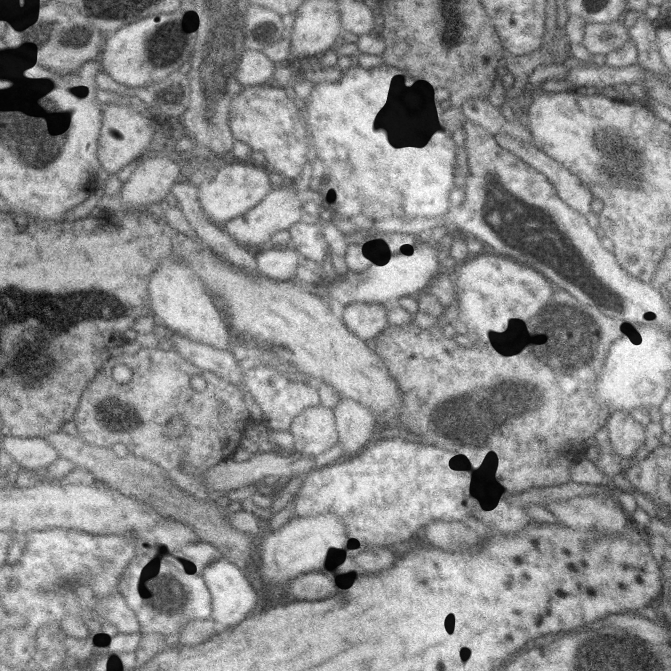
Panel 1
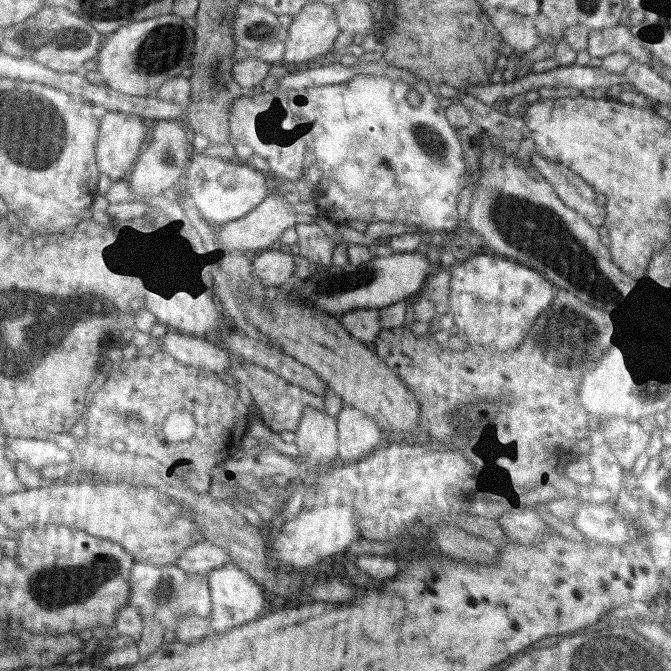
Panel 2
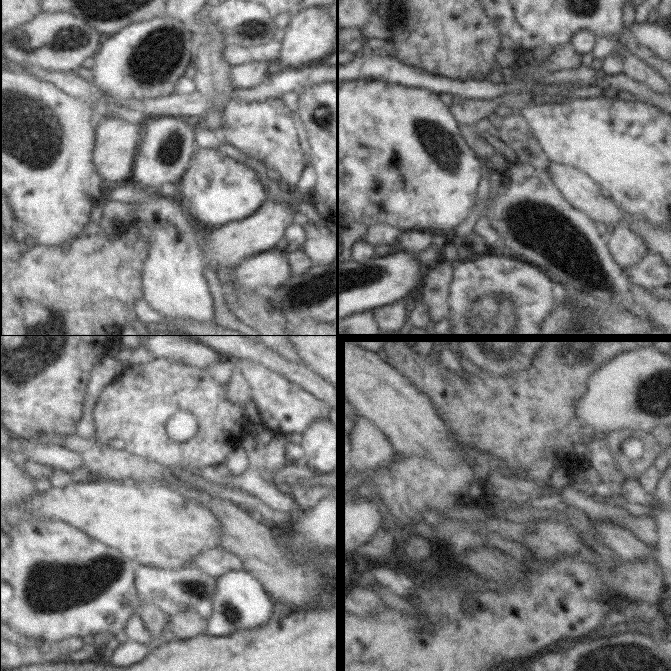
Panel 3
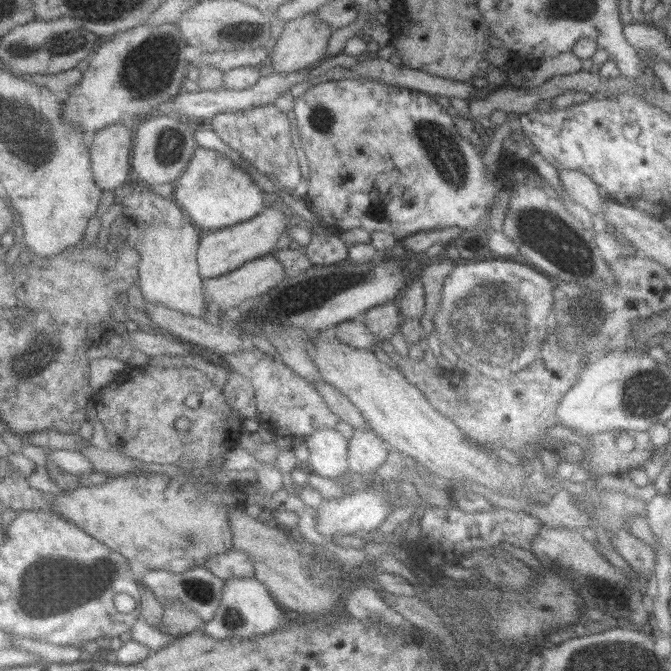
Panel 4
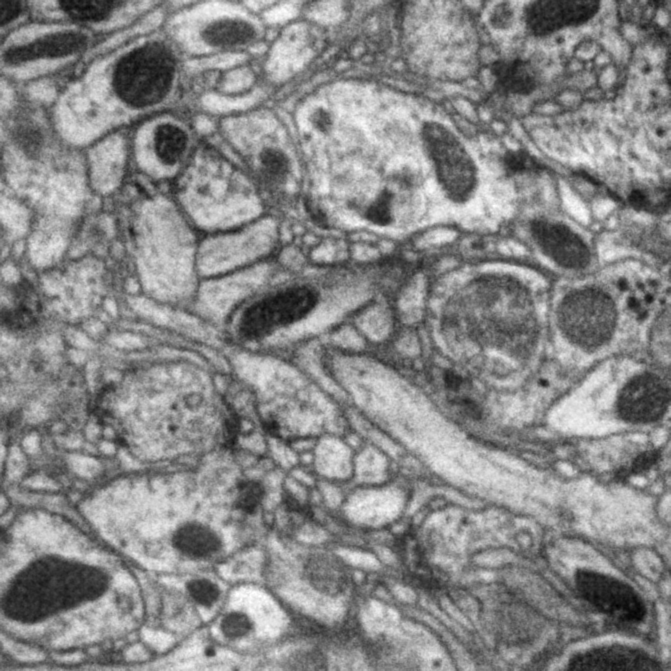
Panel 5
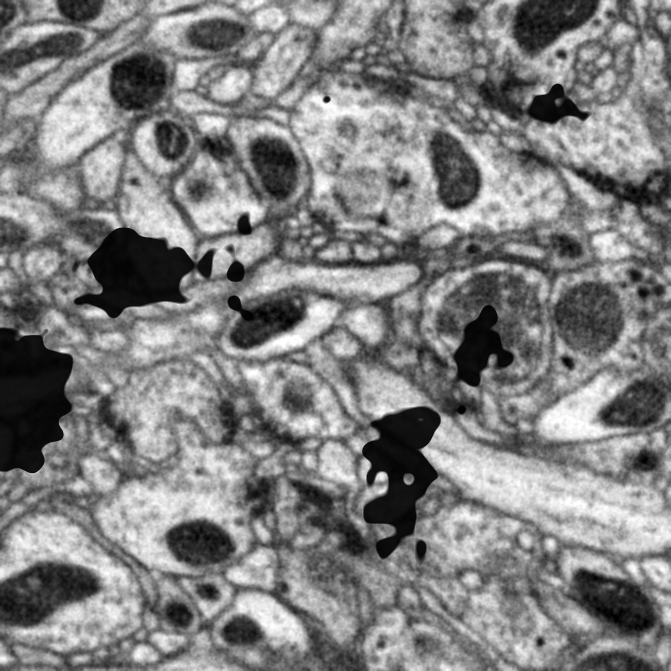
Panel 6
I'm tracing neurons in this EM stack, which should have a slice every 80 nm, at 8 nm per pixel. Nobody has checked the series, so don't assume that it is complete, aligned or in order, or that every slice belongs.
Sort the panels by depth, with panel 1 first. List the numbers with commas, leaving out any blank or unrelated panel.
1, 2, 3, 4, 5, 6

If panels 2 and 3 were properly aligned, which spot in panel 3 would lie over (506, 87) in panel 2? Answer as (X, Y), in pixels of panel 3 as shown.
(509, 85)

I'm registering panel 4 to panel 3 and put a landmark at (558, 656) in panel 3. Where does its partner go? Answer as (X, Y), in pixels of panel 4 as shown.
(549, 650)

